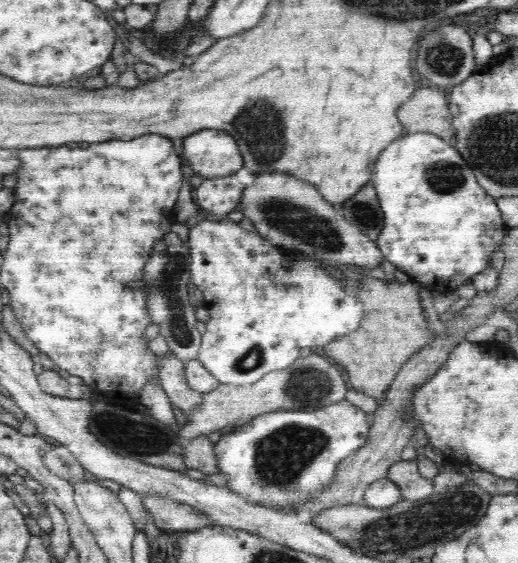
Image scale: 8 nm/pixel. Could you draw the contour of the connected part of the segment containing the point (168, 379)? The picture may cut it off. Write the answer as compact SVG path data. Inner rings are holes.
M171 352L171 355L158 356L158 367L160 367L160 385L172 405L185 414L191 413L193 407L197 409L197 405L203 403L202 394L189 388L187 384L185 361Z

